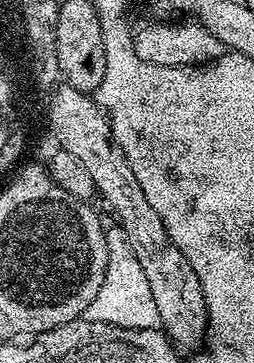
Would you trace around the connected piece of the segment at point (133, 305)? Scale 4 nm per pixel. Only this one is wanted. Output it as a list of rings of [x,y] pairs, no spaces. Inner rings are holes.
[[[112,224],[106,230],[106,248],[108,263],[106,276],[102,280],[102,288],[98,288],[98,296],[90,300],[86,311],[89,322],[105,322],[118,328],[134,328],[135,330],[154,330],[160,326],[158,308],[154,305],[154,295],[150,293],[150,283],[142,273],[142,264],[134,256],[130,244],[126,240],[126,232],[118,224]]]

